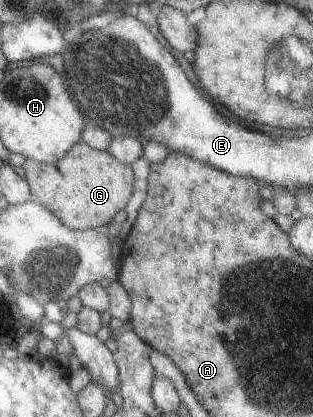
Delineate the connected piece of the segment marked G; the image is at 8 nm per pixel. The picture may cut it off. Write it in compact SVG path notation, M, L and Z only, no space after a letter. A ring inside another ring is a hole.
M82 142L76 143L52 164L26 159L22 167L31 190L31 200L44 205L62 224L77 231L104 228L128 204L135 184L130 165L116 160L108 151Z

